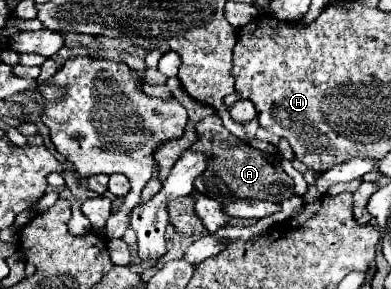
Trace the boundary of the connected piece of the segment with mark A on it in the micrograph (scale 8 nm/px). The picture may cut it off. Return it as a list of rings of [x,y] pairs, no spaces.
[[[205,116],[201,122],[195,124],[195,132],[197,132],[197,140],[189,146],[189,150],[207,154],[207,168],[203,174],[195,178],[195,188],[201,194],[219,200],[221,204],[227,204],[239,198],[259,198],[267,202],[283,202],[295,194],[293,180],[285,174],[281,164],[273,156],[233,136],[221,124],[219,116]]]

